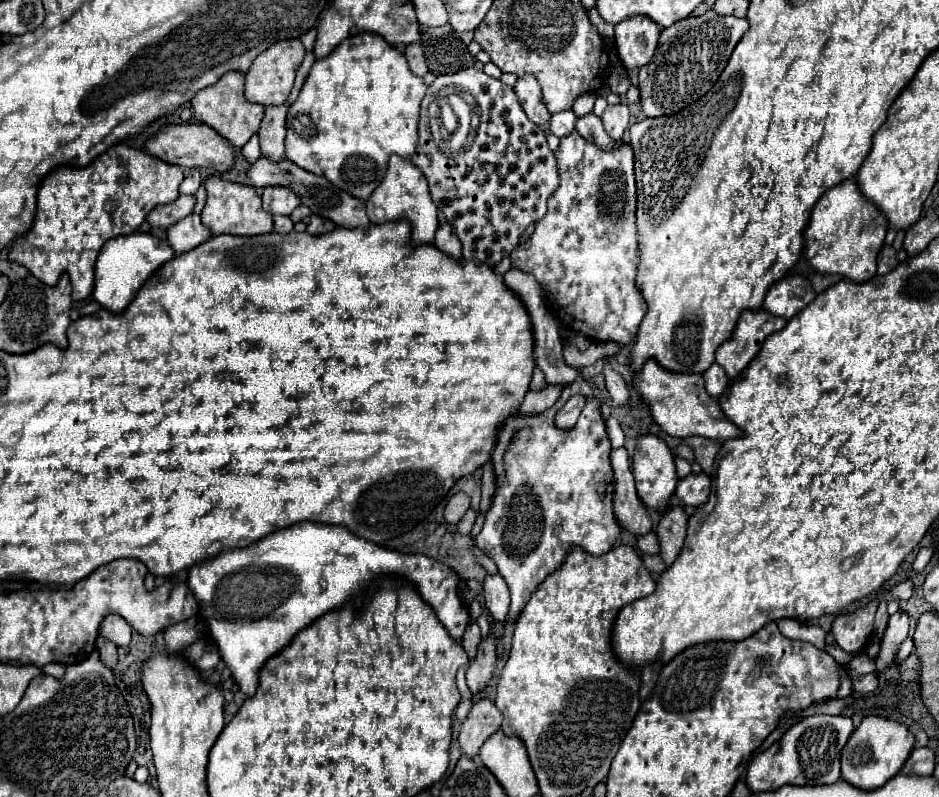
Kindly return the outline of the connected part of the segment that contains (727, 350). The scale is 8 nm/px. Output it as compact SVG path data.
M745 310L739 316L731 338L717 348L715 362L723 366L731 380L737 378L761 350L765 338L773 332L779 332L785 322L787 320L777 318L767 310Z

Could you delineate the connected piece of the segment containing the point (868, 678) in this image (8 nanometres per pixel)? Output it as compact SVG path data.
M865 674L857 680L853 680L853 686L857 692L871 692L877 688L877 676L875 674Z

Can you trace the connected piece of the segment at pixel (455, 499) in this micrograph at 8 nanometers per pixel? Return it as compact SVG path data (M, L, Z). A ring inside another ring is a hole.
M457 492L455 496L449 498L447 506L445 506L445 518L451 524L457 524L461 520L461 516L467 512L469 508L469 496L465 492Z

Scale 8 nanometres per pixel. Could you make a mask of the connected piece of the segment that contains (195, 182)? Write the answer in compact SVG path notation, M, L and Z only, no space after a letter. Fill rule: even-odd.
M193 170L189 176L183 178L183 182L179 186L179 192L193 196L199 190L199 186L201 186L201 174L199 174L199 170Z

